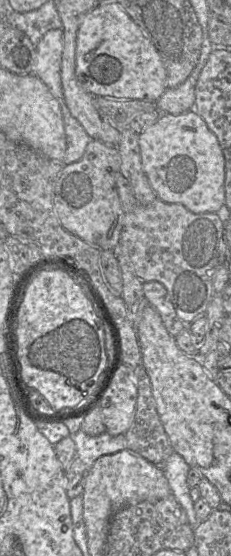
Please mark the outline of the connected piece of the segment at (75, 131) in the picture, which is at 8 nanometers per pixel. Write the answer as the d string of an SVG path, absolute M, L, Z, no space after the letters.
M55 97L61 107L66 134L67 149L63 165L69 165L80 160L85 152L87 144L92 140L82 125L71 115L64 99Z

